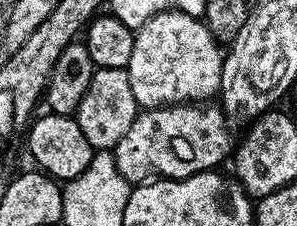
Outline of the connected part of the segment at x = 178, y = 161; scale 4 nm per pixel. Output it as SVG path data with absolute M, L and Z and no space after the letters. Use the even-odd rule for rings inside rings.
M191 102L188 104L173 104L170 106L164 106L162 108L149 108L140 111L136 115L133 126L129 126L129 130L125 130L125 134L121 138L121 142L117 142L113 149L115 153L115 161L117 162L117 170L121 170L121 174L127 179L128 184L132 186L138 186L144 182L150 182L156 178L162 178L165 180L184 180L189 178L193 174L201 174L202 172L210 172L220 167L219 163L223 159L230 157L233 152L233 140L231 144L231 128L232 125L229 123L226 116L223 115L222 107L215 106L215 108L207 108L211 106L204 106L199 102Z

